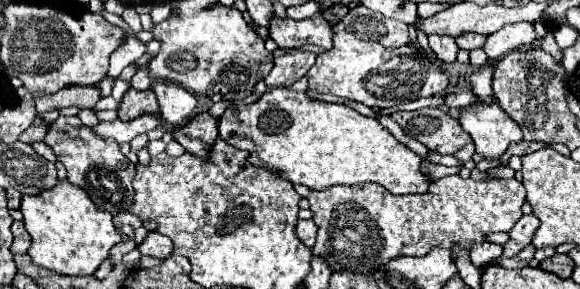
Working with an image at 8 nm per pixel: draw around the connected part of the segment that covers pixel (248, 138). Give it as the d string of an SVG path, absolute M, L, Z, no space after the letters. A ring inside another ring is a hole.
M272 89L264 93L252 105L232 105L220 117L220 137L238 147L250 151L248 161L252 165L262 165L288 179L290 183L300 183L310 189L328 189L332 185L356 185L356 183L378 183L384 185L392 195L404 193L428 193L432 179L422 173L422 157L402 145L390 131L386 131L374 117L364 117L356 109L344 103L324 103L310 99L306 93L296 93L288 89Z

